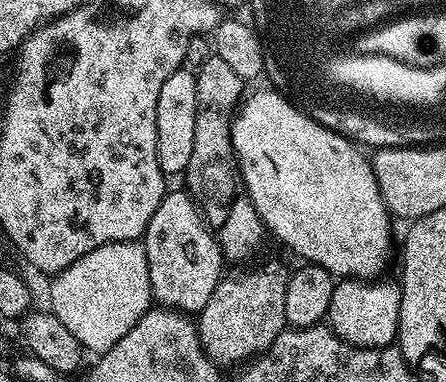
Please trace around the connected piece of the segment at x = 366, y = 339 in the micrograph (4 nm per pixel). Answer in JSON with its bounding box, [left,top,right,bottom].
[326,278,403,346]

